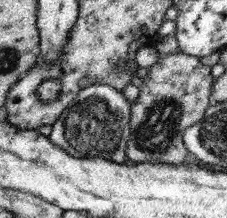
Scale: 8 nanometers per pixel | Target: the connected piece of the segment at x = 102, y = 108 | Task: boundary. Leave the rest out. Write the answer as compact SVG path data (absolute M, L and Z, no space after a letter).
M91 83L87 89L79 90L68 107L51 124L49 141L60 147L67 155L77 159L100 157L113 163L124 163L126 143L129 135L130 103L121 91L105 84Z

